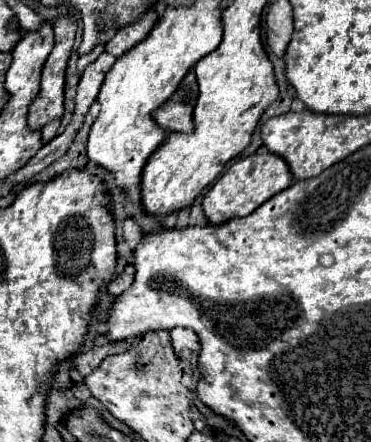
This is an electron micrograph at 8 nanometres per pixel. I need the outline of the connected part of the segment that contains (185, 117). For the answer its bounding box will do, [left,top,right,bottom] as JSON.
[153,70,197,132]

